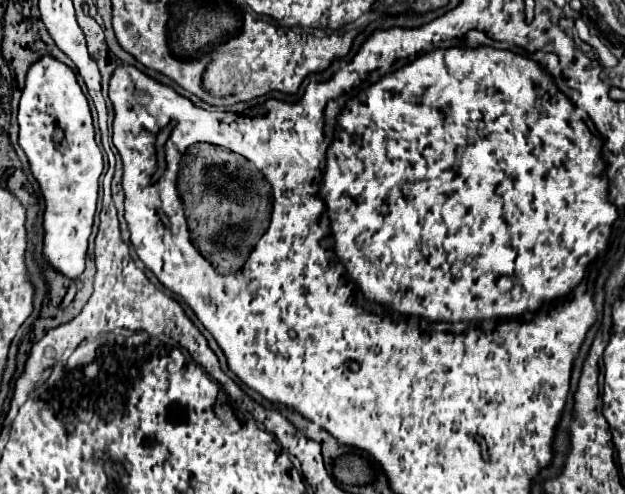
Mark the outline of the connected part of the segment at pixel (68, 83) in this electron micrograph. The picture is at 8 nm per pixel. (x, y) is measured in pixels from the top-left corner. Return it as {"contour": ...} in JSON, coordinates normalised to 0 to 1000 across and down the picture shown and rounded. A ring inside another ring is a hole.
{"contour":[[[67,115],[54,128],[42,156],[42,176],[32,196],[29,217],[29,253],[32,253],[32,298],[38,302],[51,354],[64,370],[67,395],[74,403],[70,431],[70,520],[106,561],[125,561],[134,549],[141,480],[147,472],[154,407],[157,407],[157,362],[163,354],[163,308],[152,285],[152,265],[141,204],[122,168],[122,152],[102,128],[86,115]],[[90,257],[99,261],[99,281],[90,289]]]}

